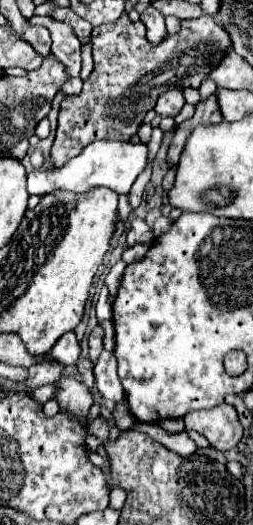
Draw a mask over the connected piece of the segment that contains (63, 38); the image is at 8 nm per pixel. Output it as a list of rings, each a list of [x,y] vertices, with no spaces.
[[[33,16],[29,19],[31,25],[45,26],[49,28],[53,36],[53,54],[57,60],[65,66],[67,76],[75,78],[81,72],[81,42],[75,34],[71,34],[71,28],[65,24],[59,24],[47,16]]]

